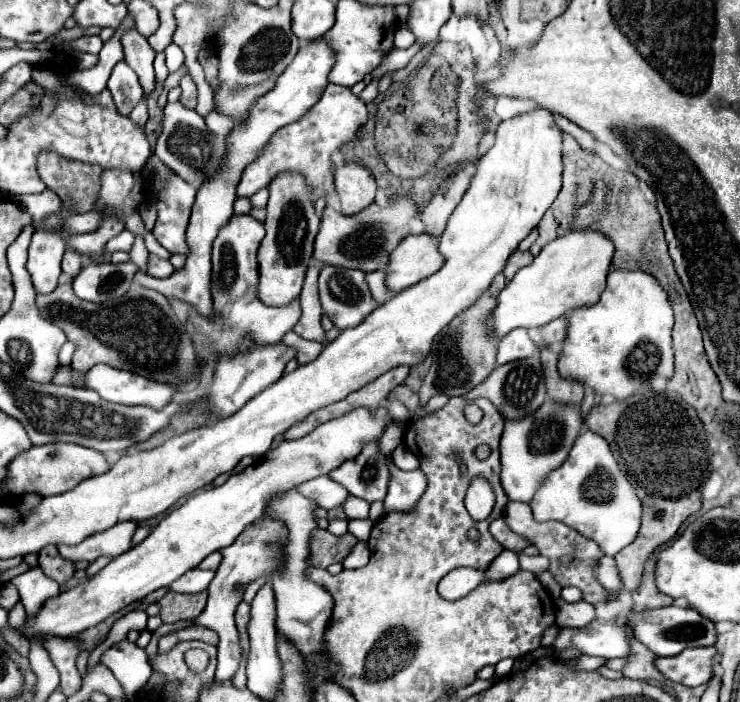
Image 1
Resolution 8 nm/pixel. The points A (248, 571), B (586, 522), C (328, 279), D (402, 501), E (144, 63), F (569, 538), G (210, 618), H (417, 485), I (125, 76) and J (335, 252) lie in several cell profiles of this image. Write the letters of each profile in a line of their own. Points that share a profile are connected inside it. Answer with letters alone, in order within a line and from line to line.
A G
B
C
D H
E
F
I
J

